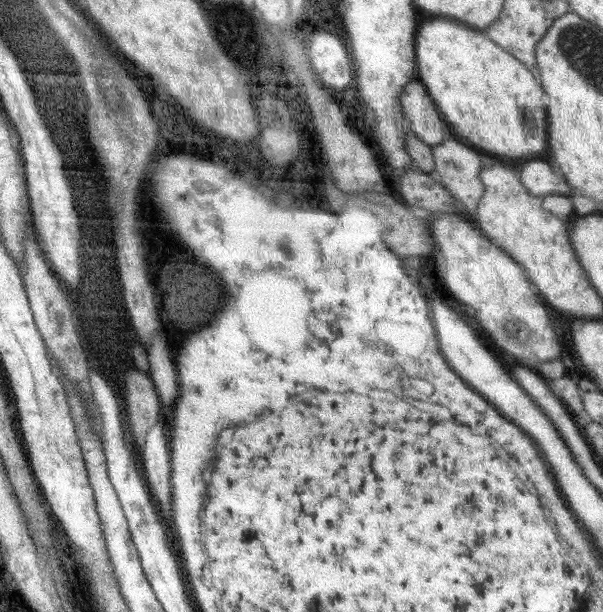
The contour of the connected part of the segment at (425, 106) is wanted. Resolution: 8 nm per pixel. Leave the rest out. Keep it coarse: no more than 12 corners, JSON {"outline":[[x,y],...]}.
{"outline":[[422,82],[404,85],[400,101],[408,126],[433,146],[451,127]]}

